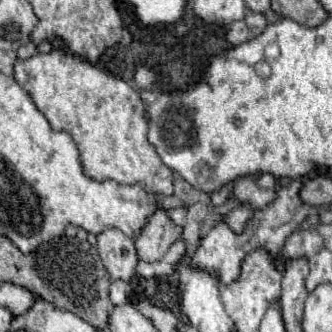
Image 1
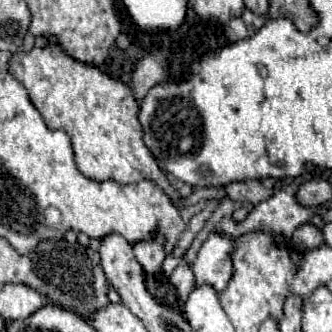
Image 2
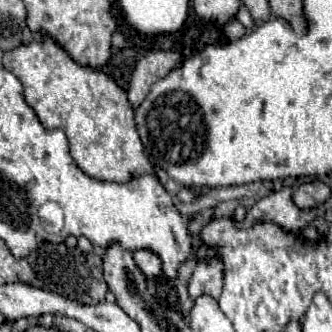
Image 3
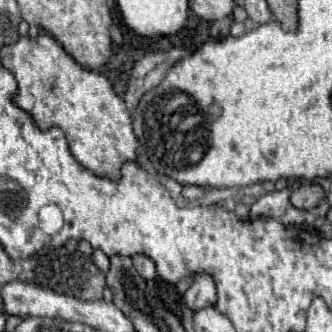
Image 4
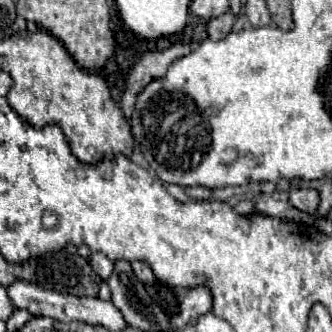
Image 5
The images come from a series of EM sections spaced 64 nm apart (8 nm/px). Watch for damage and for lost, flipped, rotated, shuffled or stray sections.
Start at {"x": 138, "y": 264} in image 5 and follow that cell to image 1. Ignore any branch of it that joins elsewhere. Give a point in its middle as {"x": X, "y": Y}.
{"x": 160, "y": 233}

